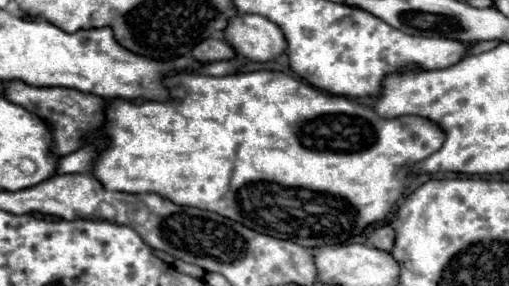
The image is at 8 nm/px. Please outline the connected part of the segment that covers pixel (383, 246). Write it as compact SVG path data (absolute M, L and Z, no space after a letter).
M381 224L381 226L377 226L377 228L369 234L367 244L373 246L373 248L379 248L379 250L389 252L389 250L393 248L393 240L395 240L393 228L391 228L389 224Z

